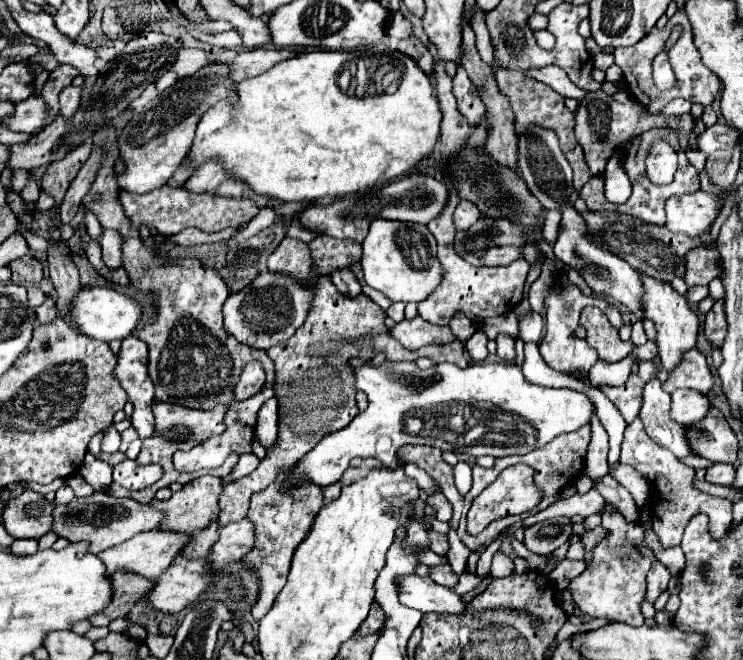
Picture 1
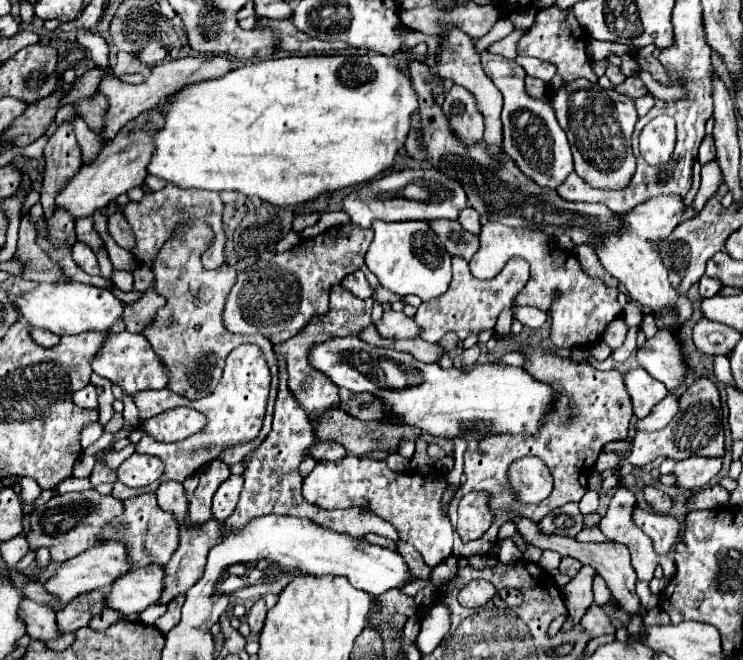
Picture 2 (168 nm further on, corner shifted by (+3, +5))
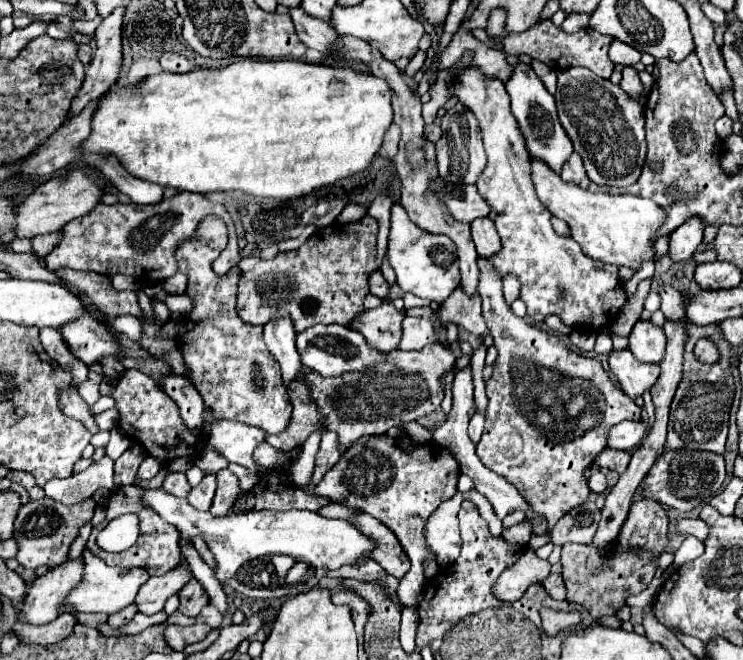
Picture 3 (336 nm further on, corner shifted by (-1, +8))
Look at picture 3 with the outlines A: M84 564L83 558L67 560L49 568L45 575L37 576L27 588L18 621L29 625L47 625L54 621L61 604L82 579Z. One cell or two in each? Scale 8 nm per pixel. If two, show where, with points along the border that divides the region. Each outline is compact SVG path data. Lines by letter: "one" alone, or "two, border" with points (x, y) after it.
A: one

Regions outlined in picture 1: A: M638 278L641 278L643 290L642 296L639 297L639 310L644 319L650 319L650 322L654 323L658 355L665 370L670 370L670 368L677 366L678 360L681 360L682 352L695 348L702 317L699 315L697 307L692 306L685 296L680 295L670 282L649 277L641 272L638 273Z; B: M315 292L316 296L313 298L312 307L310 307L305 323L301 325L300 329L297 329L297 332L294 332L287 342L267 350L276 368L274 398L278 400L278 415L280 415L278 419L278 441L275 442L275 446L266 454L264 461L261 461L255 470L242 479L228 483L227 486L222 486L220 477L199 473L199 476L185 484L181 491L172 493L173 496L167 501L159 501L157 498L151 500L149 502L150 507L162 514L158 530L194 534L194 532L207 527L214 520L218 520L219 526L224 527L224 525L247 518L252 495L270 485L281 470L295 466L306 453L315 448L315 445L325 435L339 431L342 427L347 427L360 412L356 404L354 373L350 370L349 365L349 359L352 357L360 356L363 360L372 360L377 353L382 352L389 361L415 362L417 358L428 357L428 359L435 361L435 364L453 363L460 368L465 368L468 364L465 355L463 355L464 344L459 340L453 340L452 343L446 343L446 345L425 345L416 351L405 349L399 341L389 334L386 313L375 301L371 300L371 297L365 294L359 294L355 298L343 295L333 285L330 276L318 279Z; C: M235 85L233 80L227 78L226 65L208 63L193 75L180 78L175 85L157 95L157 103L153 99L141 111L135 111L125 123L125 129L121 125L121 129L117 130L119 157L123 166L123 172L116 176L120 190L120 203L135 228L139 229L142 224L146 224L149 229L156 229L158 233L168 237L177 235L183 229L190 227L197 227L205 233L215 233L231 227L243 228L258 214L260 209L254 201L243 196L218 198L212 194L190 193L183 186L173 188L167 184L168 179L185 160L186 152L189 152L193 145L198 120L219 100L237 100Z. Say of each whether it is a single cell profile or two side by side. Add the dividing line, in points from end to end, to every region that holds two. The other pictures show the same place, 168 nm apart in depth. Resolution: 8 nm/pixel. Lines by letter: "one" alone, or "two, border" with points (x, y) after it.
A: one
B: two, border (224, 486), (217, 500), (218, 519)
C: two, border (166, 184), (144, 193), (133, 193), (127, 190), (120, 191)

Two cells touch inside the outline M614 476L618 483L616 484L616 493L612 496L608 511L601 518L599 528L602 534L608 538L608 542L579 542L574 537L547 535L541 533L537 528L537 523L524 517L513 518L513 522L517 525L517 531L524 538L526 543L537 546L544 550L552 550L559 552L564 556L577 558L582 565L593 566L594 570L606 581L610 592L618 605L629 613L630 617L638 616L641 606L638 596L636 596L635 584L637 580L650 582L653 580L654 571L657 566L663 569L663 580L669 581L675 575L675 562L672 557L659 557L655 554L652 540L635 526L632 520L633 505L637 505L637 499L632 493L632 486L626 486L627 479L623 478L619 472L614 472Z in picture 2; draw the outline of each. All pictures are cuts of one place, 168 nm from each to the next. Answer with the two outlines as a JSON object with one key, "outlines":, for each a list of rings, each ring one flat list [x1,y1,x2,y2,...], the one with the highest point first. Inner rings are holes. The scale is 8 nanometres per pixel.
{"outlines":[[[614,472,614,476,618,483,616,484,616,493,612,496,612,500,610,502,610,506,608,506,608,511,601,518,601,522,599,524,599,528,602,531,602,534,608,538,608,541,615,541,622,544,625,544,628,547,630,555,631,555,631,563,637,574,637,580,643,580,644,582,650,582,653,580,654,571,657,566,661,566,663,569,663,580,669,581,675,575,675,562,672,557,659,557,655,554,652,540,638,528,635,526,632,520,632,510,633,505,637,505,637,499,634,497,632,493,632,486,626,486,627,479,623,478,619,472]],[[524,517,513,518,513,522,517,525,517,531,524,538,526,543,537,546,544,550,552,550,559,552,564,556,577,558,582,565,593,566,594,570,606,581,610,592,616,600,618,605,629,613,630,617,638,616,641,606,638,596,636,596,635,584,637,582,637,574,632,567,631,555,628,547,625,544,608,541,608,542,579,542,574,537,547,535,541,533,537,528,537,523]]]}

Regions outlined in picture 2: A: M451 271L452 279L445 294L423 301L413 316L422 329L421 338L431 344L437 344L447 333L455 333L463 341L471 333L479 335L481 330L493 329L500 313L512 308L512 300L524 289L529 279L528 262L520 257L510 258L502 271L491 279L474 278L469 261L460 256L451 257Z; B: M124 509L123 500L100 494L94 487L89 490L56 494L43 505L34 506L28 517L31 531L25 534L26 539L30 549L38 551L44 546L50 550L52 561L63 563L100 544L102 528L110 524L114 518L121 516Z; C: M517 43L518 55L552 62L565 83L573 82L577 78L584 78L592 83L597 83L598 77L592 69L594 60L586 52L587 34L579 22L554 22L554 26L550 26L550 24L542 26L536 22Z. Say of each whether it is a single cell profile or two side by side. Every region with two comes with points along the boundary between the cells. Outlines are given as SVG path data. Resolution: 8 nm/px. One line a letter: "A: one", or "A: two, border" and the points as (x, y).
A: one
B: one
C: one

